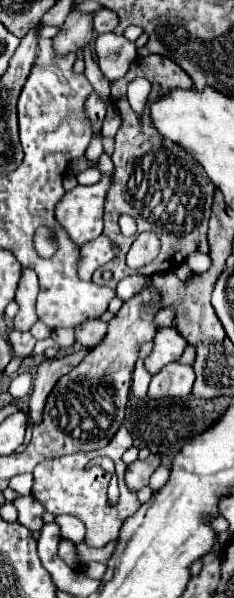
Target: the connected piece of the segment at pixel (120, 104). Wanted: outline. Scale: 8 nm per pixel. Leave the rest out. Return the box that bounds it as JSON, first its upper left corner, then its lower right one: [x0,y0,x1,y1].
[92,54,216,288]

